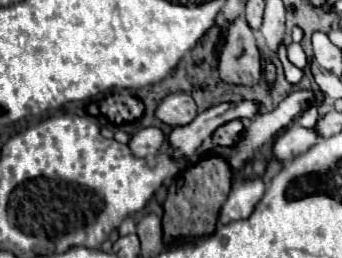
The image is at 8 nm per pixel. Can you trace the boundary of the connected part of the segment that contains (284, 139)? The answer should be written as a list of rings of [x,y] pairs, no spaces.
[[[297,123],[287,127],[273,143],[273,157],[281,163],[289,163],[297,155],[305,153],[311,145],[319,141],[319,135],[313,129],[305,129]]]

